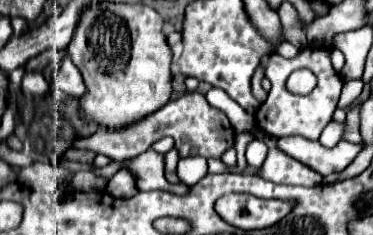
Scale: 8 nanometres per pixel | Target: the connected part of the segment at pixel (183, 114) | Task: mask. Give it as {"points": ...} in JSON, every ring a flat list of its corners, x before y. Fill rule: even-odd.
{"points":[[198,91,184,93,178,99,170,99,160,111,154,111,148,115,148,119,140,119,140,123,134,123,132,127,122,127,120,131,112,131,110,127,100,127,94,135,86,139,78,139,76,147,78,149,92,149,96,153,102,153,114,161,124,161,124,159,134,159,136,155,144,153,150,149,152,143,156,143,162,137,172,137,174,147,178,149,180,157,220,157,228,147,234,145,234,129,228,121,228,117,212,107,206,97]]}

